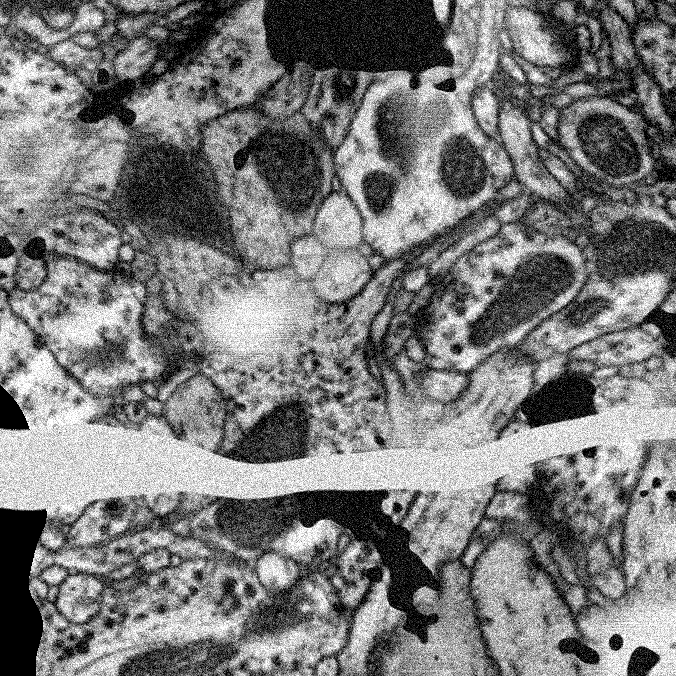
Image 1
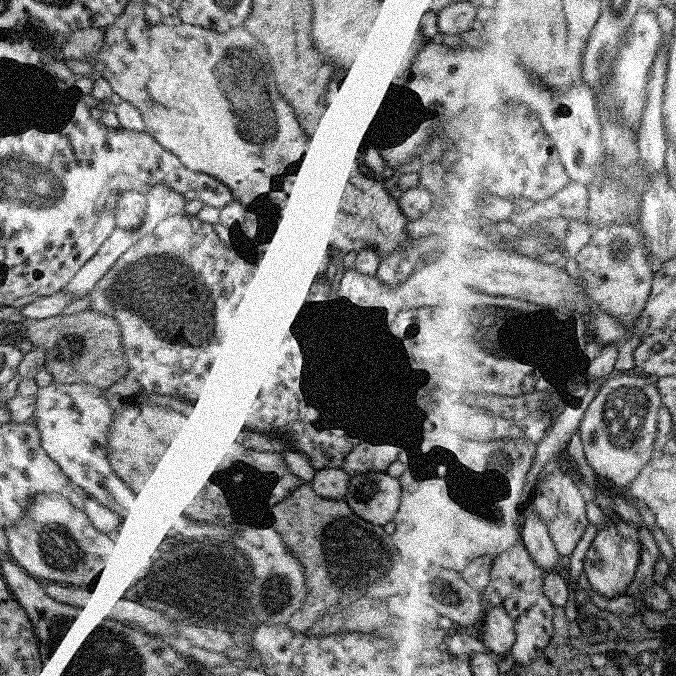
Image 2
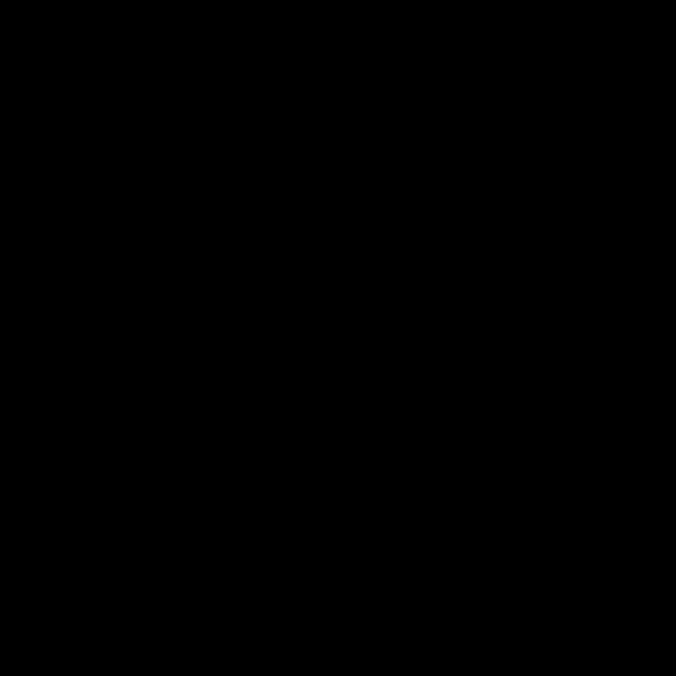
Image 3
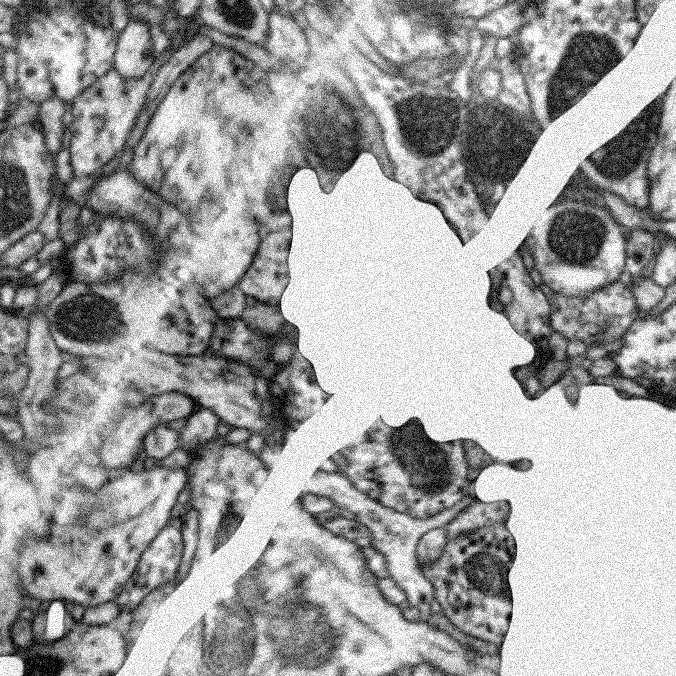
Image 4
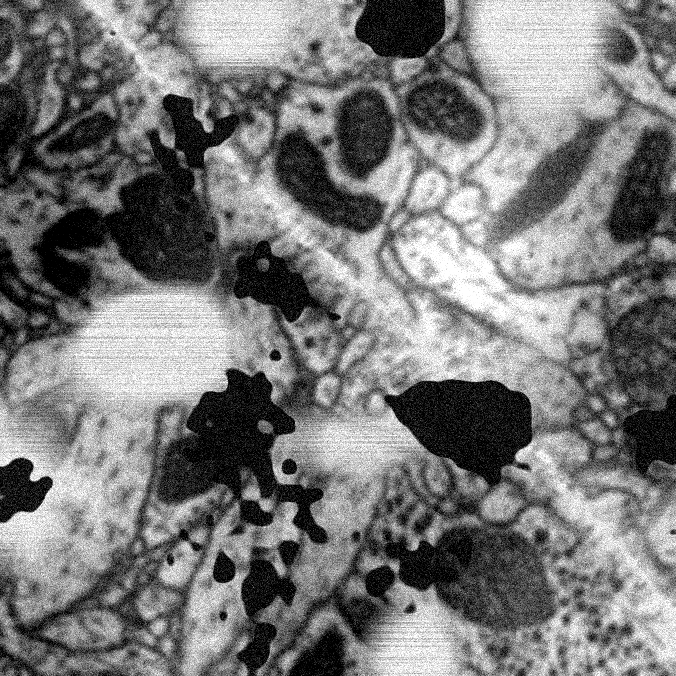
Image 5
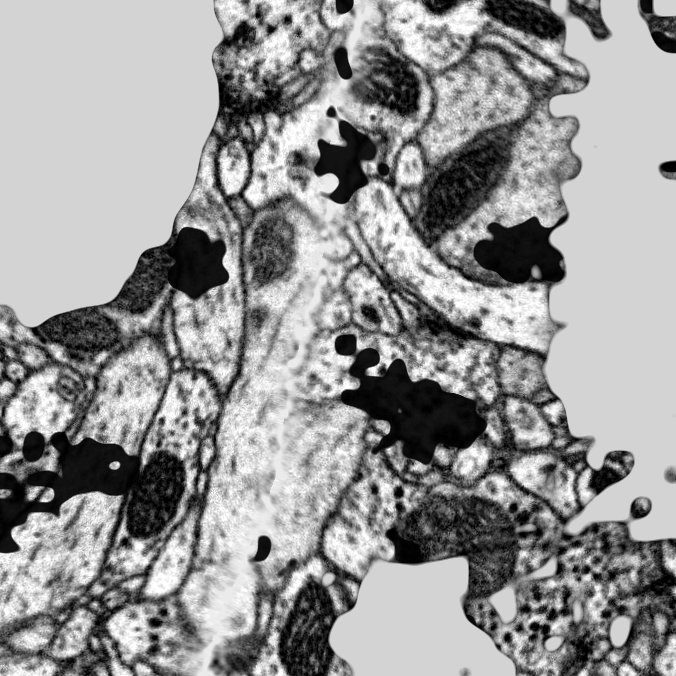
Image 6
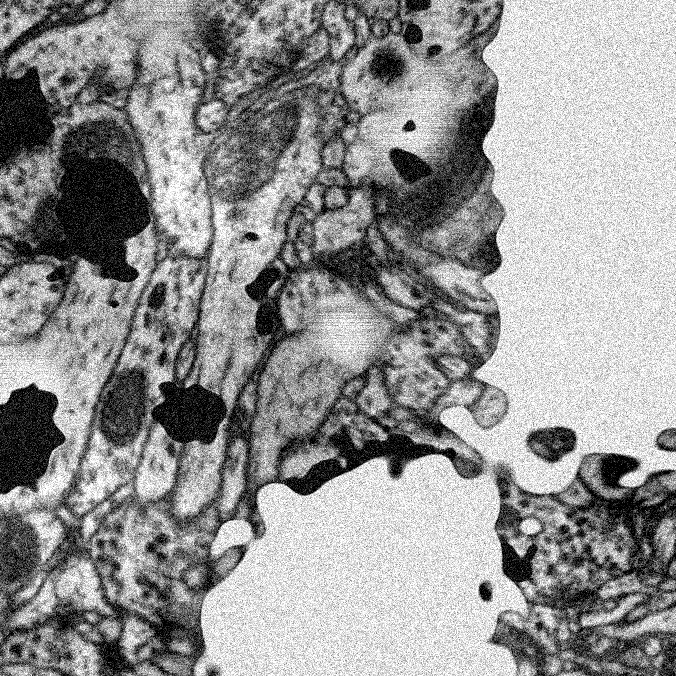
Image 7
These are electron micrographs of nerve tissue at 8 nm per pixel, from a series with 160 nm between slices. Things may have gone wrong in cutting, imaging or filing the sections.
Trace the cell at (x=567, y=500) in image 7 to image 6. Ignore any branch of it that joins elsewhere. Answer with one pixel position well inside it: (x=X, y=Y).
(x=541, y=473)

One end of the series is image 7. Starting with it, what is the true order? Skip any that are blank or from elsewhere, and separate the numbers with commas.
7, 6, 5, 1, 2, 4

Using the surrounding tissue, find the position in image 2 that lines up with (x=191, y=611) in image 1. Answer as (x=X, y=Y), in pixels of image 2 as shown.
(x=45, y=248)

